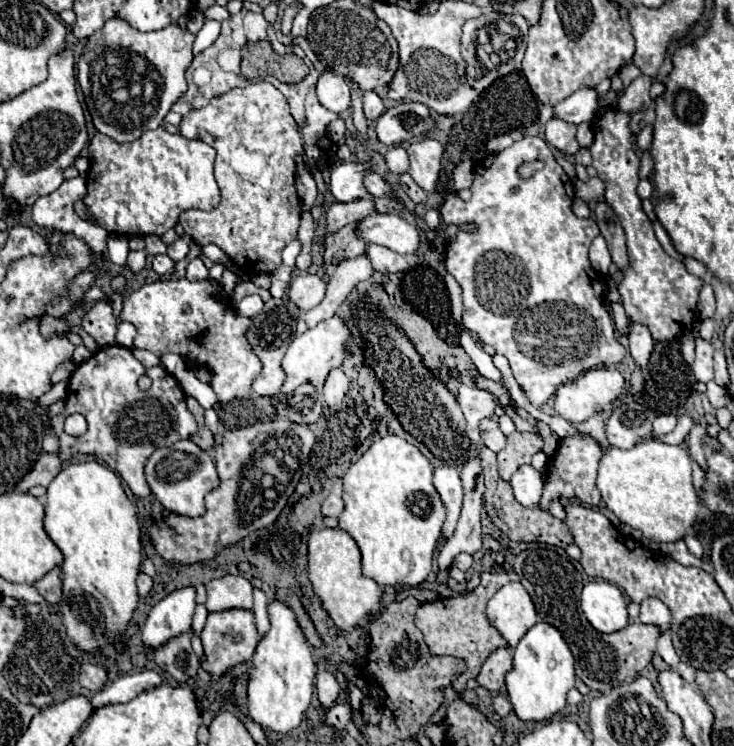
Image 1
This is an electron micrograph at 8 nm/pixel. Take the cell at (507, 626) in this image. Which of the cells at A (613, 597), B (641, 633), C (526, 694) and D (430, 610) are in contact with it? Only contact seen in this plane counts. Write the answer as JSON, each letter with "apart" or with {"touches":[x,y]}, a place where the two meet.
{"A":"apart","B":{"touches":[530,598]},"C":{"touches":[524,634]},"D":{"touches":[490,619]}}

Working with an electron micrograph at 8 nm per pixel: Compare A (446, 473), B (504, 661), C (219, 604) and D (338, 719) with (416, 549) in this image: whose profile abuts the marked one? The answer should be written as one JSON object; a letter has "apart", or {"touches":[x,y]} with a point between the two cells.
{"A":{"touches":[441,501]},"B":"apart","C":"apart","D":"apart"}

